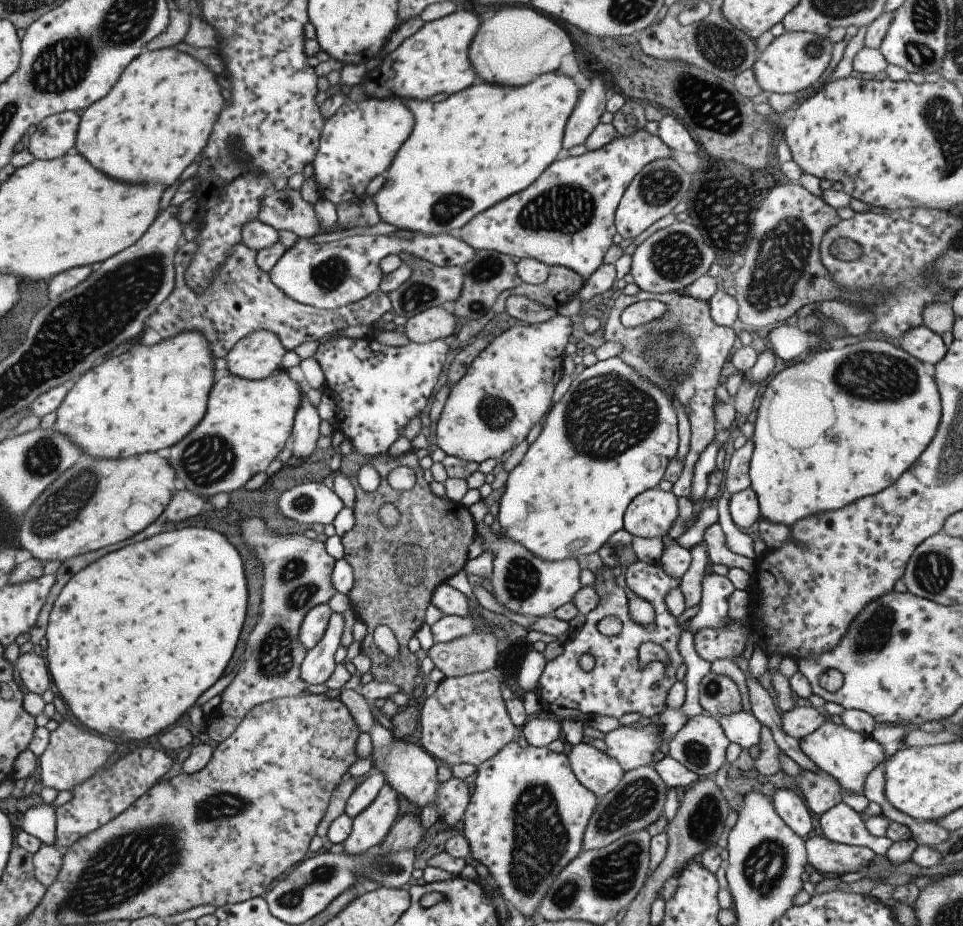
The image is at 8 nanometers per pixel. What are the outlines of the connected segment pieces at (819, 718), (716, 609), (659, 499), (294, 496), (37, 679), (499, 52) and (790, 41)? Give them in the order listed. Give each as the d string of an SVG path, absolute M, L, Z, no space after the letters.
M810 706L793 707L781 715L781 727L785 734L794 739L805 738L825 722L823 715Z
M716 573L703 574L699 608L688 622L687 630L694 633L701 628L723 628L727 622L729 596L734 591L726 576Z
M657 486L631 500L622 516L622 528L633 537L663 538L676 518L677 497Z
M310 482L293 486L279 495L279 512L299 524L329 524L343 504L341 499L322 483Z
M33 651L19 654L13 666L28 692L41 695L47 688L53 688L45 662Z
M507 5L479 24L479 30L469 44L467 58L482 82L515 87L556 71L559 60L572 50L569 36L553 20L528 5Z
M807 31L787 32L767 44L767 48L756 57L752 64L753 78L761 90L779 94L795 94L809 88L819 80L831 60L833 43L825 36L817 36Z

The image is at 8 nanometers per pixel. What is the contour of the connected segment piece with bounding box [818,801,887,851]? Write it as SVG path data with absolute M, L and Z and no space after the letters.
M839 801L819 816L821 832L827 840L851 846L869 847L874 851L883 851L886 839L873 839L863 825L855 810L845 802Z

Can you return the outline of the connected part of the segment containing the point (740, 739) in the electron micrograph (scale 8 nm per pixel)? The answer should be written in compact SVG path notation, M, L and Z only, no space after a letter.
M739 711L729 716L714 717L730 743L741 748L751 748L759 743L761 724L749 712Z

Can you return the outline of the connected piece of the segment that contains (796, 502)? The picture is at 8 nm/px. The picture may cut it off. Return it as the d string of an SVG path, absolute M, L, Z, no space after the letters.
M860 337L855 344L847 343L843 348L817 350L817 353L807 363L796 361L793 366L781 370L767 382L761 394L757 412L755 412L755 422L752 424L753 430L750 437L753 450L748 464L748 475L751 490L755 492L757 498L760 516L773 524L785 524L789 527L793 522L805 516L837 510L861 497L877 494L893 484L925 450L938 427L940 410L937 386L934 378L927 375L923 369L923 363L909 356L901 347L887 344L885 340L864 340Z

